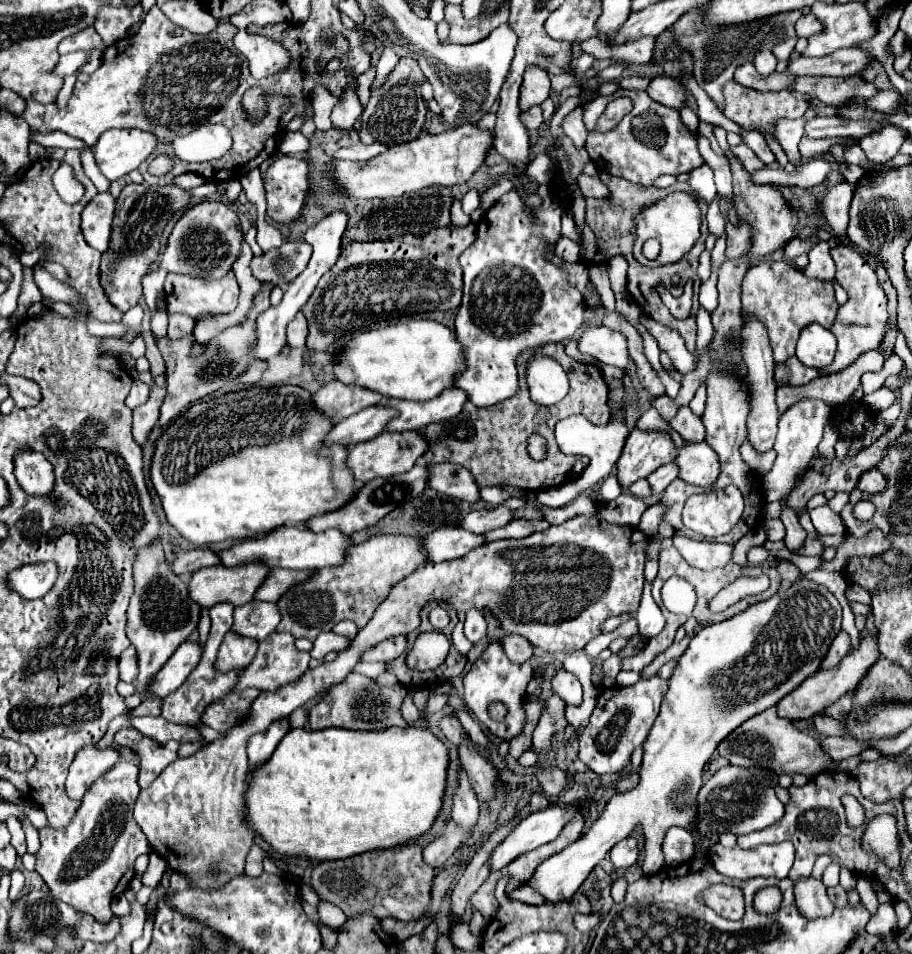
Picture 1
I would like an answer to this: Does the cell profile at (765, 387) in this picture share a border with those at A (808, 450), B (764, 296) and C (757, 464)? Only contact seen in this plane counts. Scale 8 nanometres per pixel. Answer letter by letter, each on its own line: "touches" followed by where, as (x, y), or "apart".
A: touches (776, 431)
B: touches (767, 336)
C: touches (756, 449)

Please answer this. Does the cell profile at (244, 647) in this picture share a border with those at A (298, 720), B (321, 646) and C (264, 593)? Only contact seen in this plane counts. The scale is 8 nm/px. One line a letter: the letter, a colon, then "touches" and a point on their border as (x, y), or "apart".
A: apart
B: apart
C: apart

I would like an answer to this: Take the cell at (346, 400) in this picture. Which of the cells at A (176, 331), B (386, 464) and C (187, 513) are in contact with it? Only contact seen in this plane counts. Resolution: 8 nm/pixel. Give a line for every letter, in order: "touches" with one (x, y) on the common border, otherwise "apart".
A: apart
B: apart
C: touches (319, 411)

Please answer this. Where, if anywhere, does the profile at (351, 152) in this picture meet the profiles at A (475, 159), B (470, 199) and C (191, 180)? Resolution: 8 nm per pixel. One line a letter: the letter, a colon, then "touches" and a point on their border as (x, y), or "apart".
A: touches (362, 160)
B: apart
C: apart

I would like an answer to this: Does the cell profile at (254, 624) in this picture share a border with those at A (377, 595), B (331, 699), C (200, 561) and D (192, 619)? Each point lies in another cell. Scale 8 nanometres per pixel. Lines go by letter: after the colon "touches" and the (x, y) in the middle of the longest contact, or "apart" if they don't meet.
A: touches (280, 615)
B: apart
C: apart
D: apart

